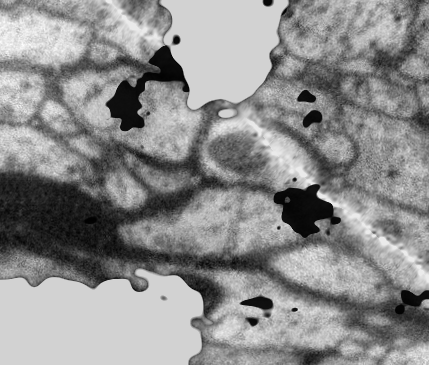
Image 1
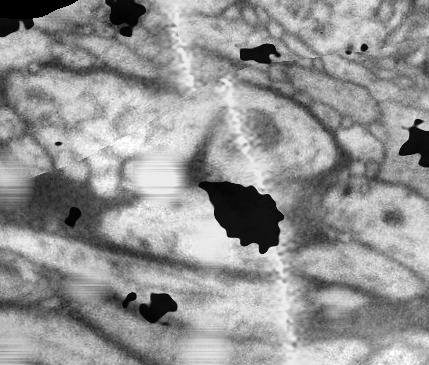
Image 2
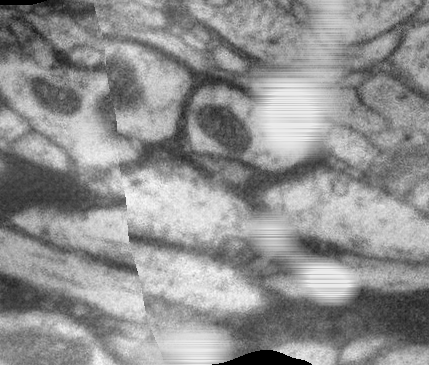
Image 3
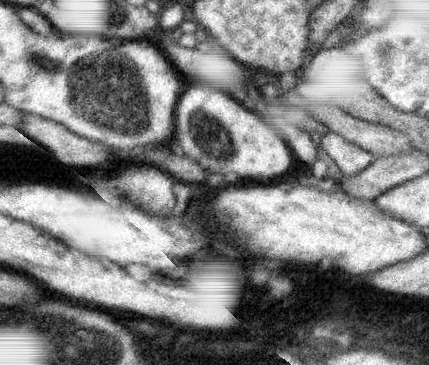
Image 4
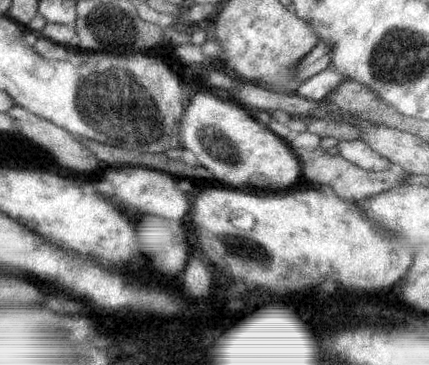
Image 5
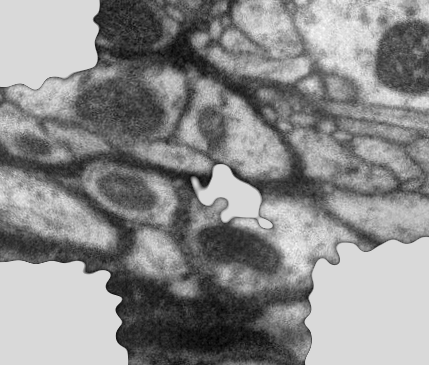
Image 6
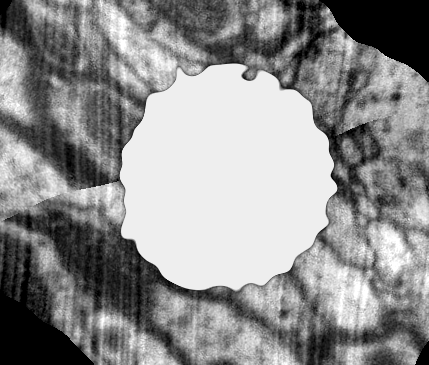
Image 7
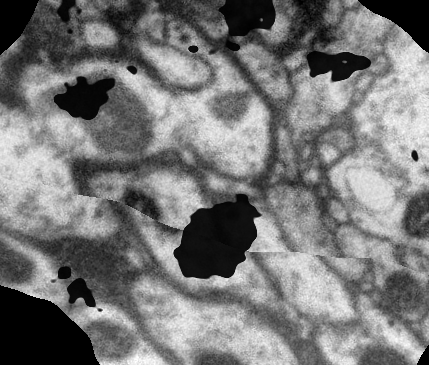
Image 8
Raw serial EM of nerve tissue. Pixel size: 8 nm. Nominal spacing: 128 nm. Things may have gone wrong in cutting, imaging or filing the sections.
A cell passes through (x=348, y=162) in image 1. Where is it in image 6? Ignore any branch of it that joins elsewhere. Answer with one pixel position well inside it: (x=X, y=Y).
(x=391, y=155)

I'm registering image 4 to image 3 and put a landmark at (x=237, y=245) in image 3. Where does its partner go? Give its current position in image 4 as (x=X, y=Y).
(x=234, y=252)

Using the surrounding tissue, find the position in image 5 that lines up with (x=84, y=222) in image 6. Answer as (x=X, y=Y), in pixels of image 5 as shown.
(x=84, y=224)

